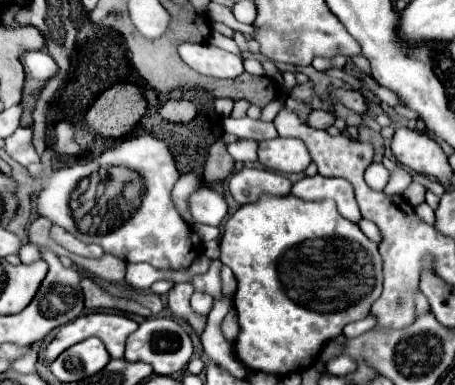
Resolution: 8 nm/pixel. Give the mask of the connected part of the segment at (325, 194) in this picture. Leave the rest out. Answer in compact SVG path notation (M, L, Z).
M320 174L312 176L312 178L302 178L292 186L292 194L296 198L302 200L324 200L324 198L332 198L338 204L338 212L348 218L350 222L358 222L360 210L354 198L354 188L348 180L344 178L324 178Z

